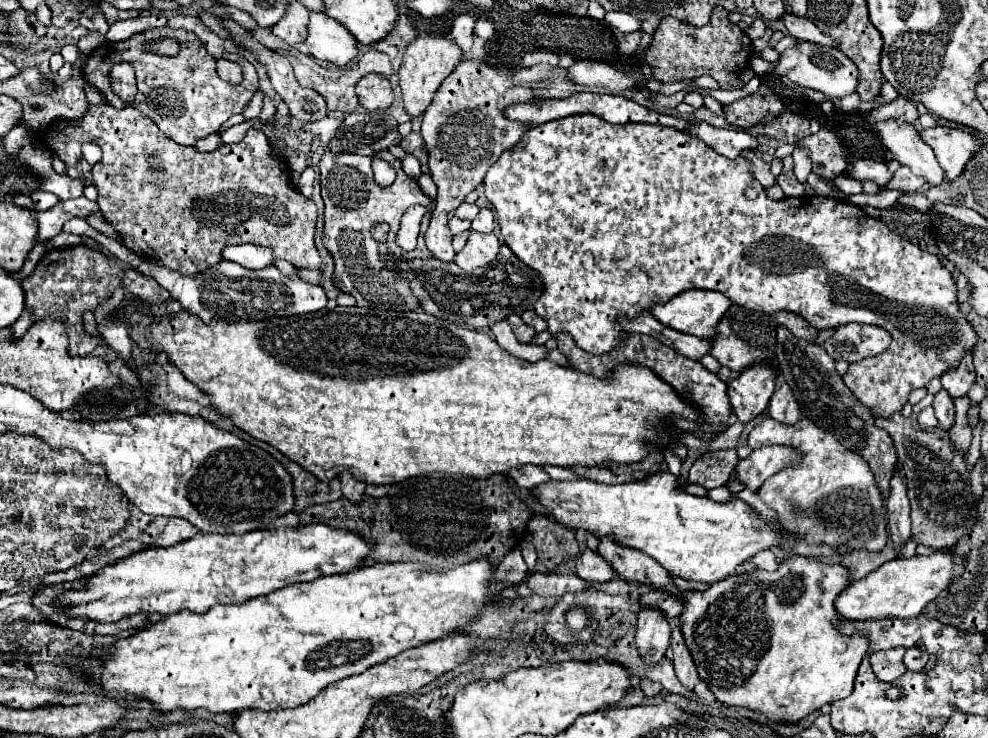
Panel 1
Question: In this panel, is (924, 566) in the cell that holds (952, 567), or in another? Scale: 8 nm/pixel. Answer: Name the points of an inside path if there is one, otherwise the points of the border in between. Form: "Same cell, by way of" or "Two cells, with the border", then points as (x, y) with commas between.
Same cell, by way of (947, 565)

